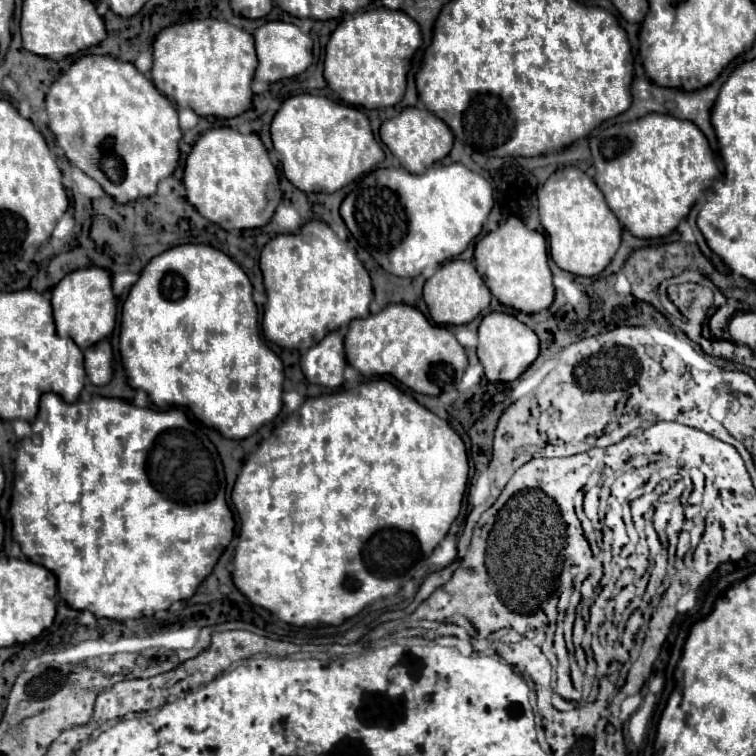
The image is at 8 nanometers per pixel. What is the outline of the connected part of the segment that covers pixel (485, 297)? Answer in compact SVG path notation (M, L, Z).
M449 260L425 282L423 298L429 306L431 318L437 324L469 324L489 306L491 290L485 286L473 262Z

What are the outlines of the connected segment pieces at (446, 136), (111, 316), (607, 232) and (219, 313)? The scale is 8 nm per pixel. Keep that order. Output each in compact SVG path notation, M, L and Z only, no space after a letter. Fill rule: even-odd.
M405 108L399 116L381 124L379 136L393 152L393 156L399 158L401 166L405 170L413 170L413 174L423 174L433 162L445 158L453 146L453 134L449 126L445 126L441 118L425 108Z
M89 266L89 268L81 268L67 274L53 288L51 304L53 304L53 318L55 318L57 334L73 338L73 342L81 350L93 346L93 342L99 342L101 338L107 338L115 328L117 302L113 296L111 272L105 268Z
M565 166L549 176L539 192L539 216L549 236L549 248L553 262L571 274L597 276L615 256L621 244L621 224L609 210L597 184L579 168Z
M175 246L153 258L121 310L119 350L129 384L145 390L159 408L187 408L225 438L247 438L273 420L283 406L283 362L261 340L251 292L253 286L241 266L211 246Z

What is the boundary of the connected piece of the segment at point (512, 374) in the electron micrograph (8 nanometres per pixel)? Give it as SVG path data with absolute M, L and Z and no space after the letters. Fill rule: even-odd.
M491 312L483 318L479 326L477 356L485 366L485 376L491 382L511 382L517 380L539 356L539 338L531 328L527 328L515 316L505 312Z

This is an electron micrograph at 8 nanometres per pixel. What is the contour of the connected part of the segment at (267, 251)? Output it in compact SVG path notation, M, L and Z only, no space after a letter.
M309 220L301 226L299 234L279 234L271 238L259 258L259 268L267 290L267 308L263 316L265 338L283 348L307 350L321 342L321 338L343 324L349 324L353 318L369 316L369 302L373 298L369 272L351 250L325 222Z

